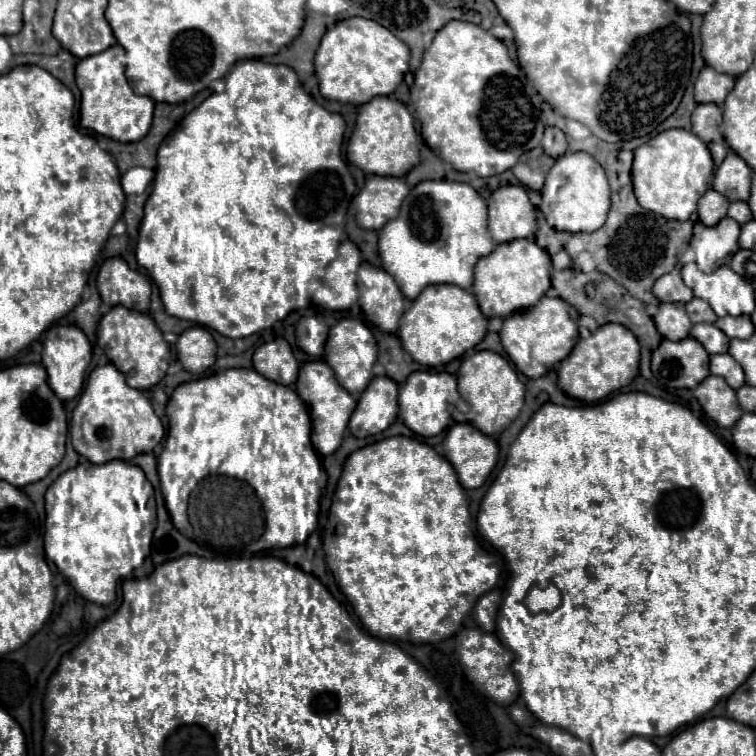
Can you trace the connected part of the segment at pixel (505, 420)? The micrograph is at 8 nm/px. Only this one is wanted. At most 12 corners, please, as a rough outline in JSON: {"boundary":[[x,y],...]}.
{"boundary":[[467,356],[457,372],[457,422],[501,434],[525,386],[503,356]]}

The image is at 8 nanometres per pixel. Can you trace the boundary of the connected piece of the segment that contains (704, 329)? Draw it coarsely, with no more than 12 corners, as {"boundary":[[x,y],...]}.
{"boundary":[[693,324],[691,336],[709,354],[729,350],[729,338],[715,324]]}

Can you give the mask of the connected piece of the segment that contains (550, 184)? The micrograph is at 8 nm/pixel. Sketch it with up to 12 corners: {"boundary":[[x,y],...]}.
{"boundary":[[559,156],[541,190],[553,228],[595,232],[609,212],[605,170]]}

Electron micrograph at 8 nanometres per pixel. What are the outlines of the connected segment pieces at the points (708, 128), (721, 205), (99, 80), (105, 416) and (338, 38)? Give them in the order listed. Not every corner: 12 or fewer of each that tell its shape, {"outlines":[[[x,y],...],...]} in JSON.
{"outlines":[[[697,104],[693,132],[705,142],[723,142],[721,108]],[[715,190],[699,200],[699,220],[713,226],[727,216],[729,200]],[[119,44],[79,60],[79,124],[119,142],[151,128]],[[113,364],[97,366],[71,414],[81,456],[153,452],[165,429]],[[359,16],[325,32],[321,96],[365,104],[393,94],[409,46]]]}

